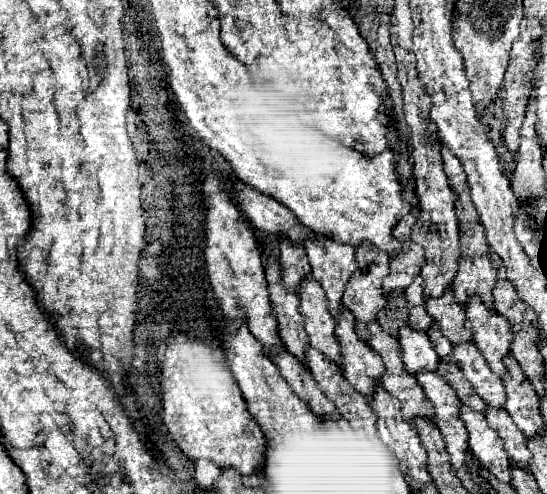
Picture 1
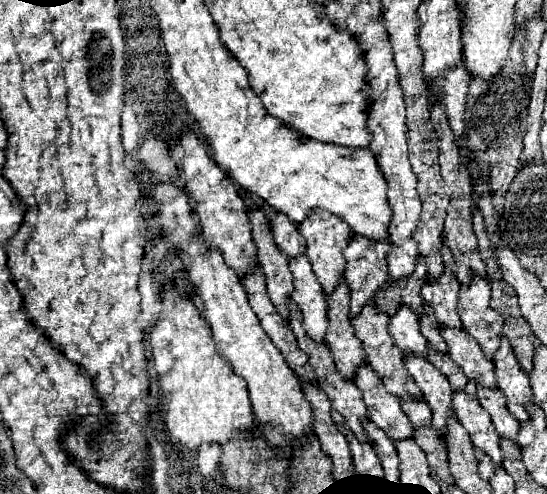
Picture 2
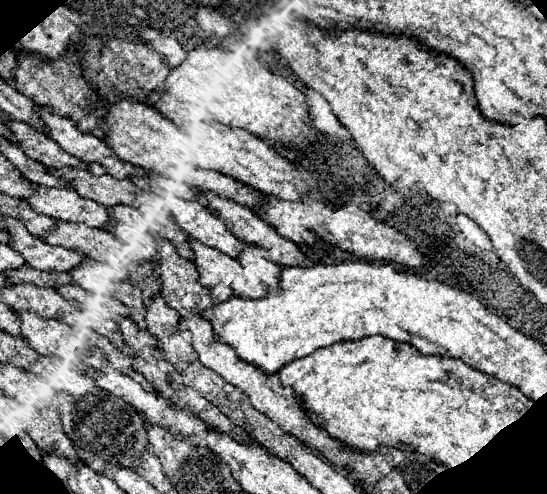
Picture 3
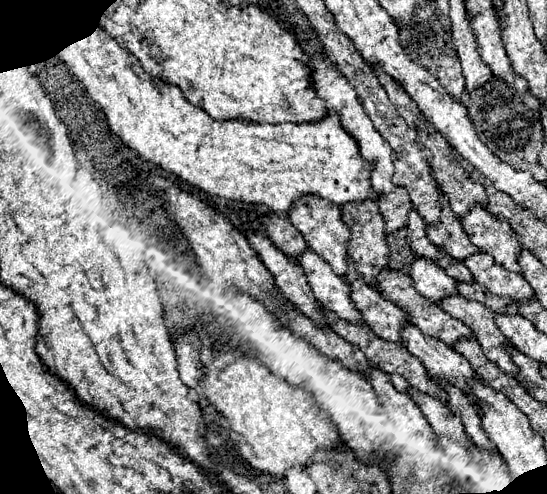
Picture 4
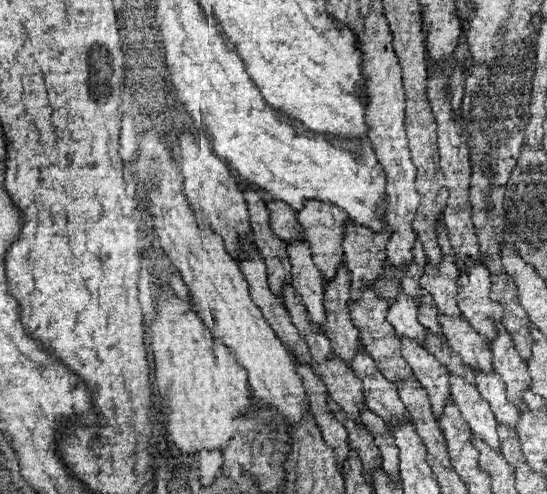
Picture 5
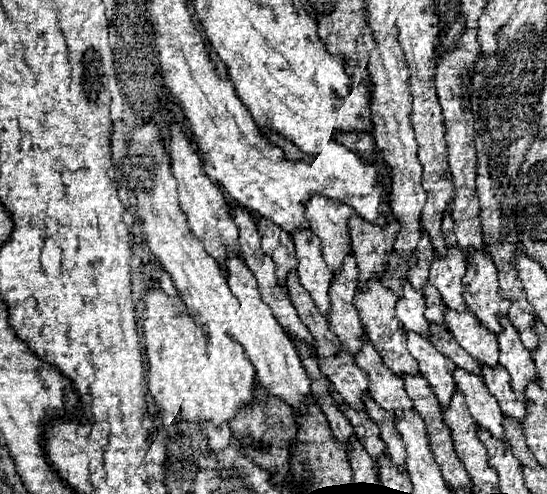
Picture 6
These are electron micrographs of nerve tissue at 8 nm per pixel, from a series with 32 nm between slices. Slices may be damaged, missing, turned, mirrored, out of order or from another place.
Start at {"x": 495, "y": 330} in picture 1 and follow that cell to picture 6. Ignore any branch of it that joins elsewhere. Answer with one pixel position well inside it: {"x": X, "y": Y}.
{"x": 481, "y": 278}

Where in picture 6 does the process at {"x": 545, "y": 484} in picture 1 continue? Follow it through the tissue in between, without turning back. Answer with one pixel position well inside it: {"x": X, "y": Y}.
{"x": 545, "y": 429}

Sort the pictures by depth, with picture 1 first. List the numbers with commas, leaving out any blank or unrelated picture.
1, 4, 3, 2, 5, 6

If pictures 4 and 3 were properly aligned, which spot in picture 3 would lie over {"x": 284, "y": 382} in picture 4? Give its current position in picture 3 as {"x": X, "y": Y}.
{"x": 223, "y": 121}

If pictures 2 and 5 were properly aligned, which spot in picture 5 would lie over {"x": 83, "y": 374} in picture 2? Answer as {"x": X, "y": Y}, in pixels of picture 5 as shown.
{"x": 83, "y": 384}

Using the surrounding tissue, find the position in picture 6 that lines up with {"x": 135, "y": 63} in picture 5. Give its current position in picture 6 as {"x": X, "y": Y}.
{"x": 127, "y": 66}

